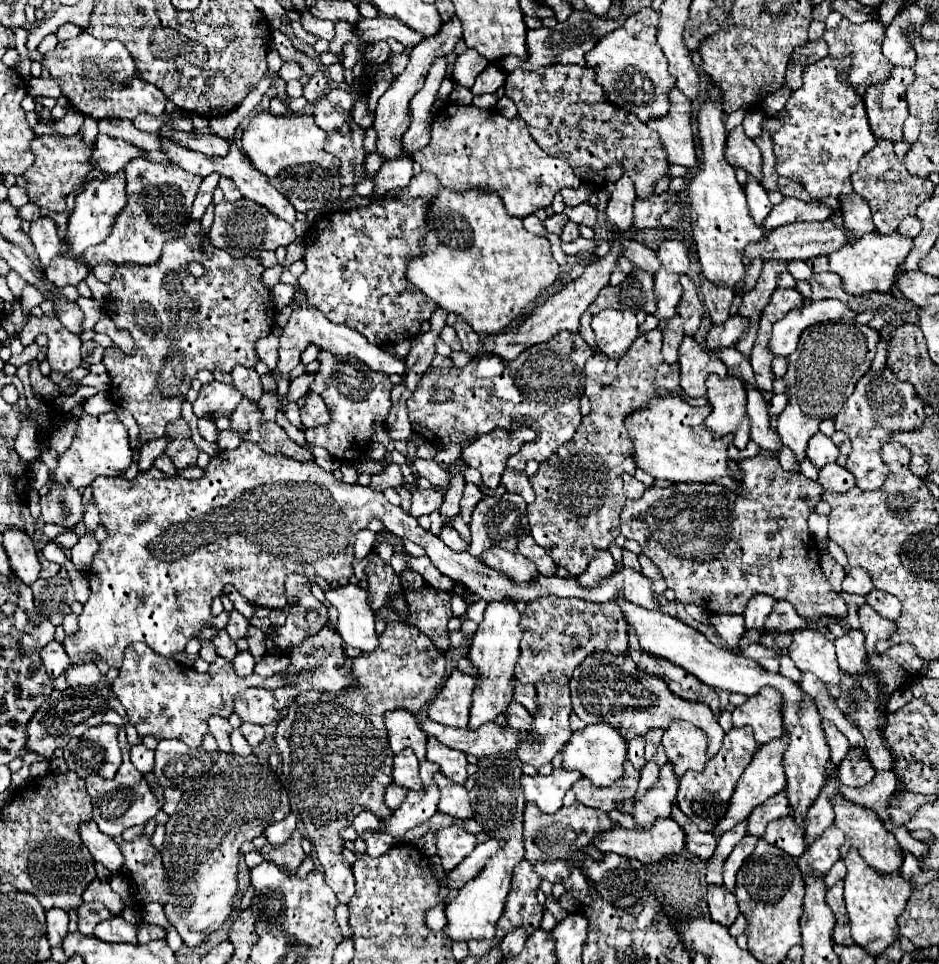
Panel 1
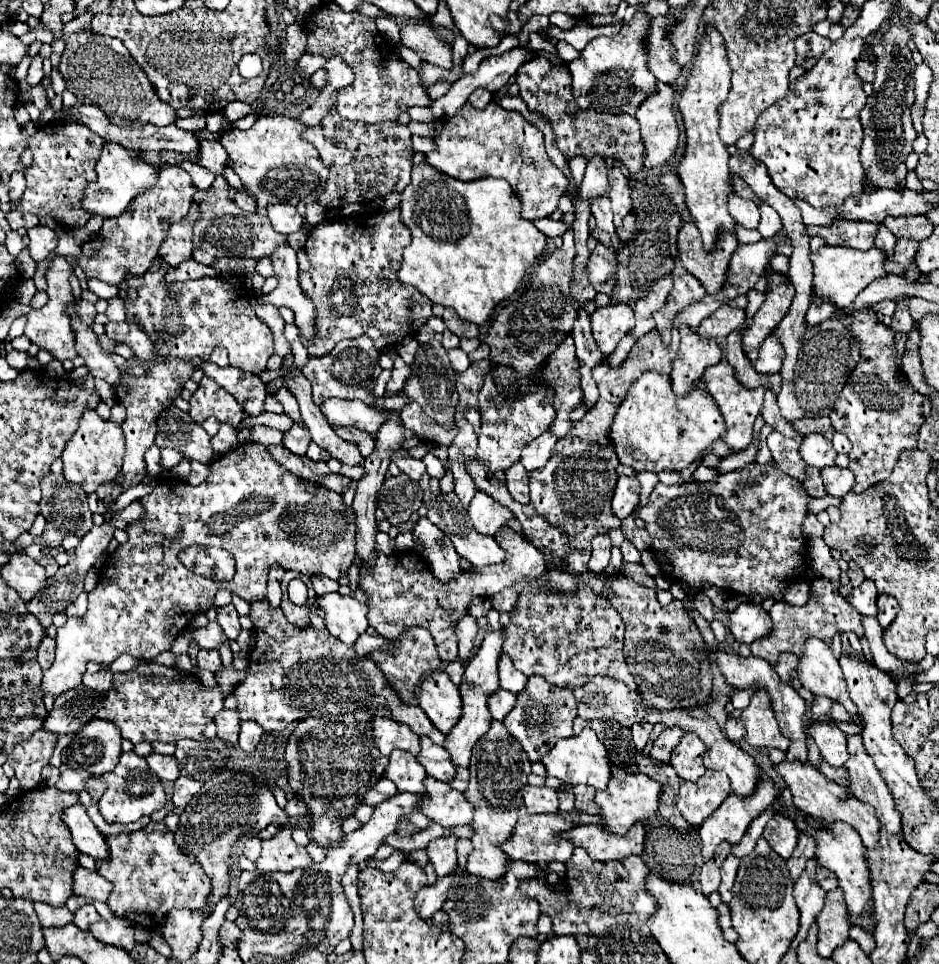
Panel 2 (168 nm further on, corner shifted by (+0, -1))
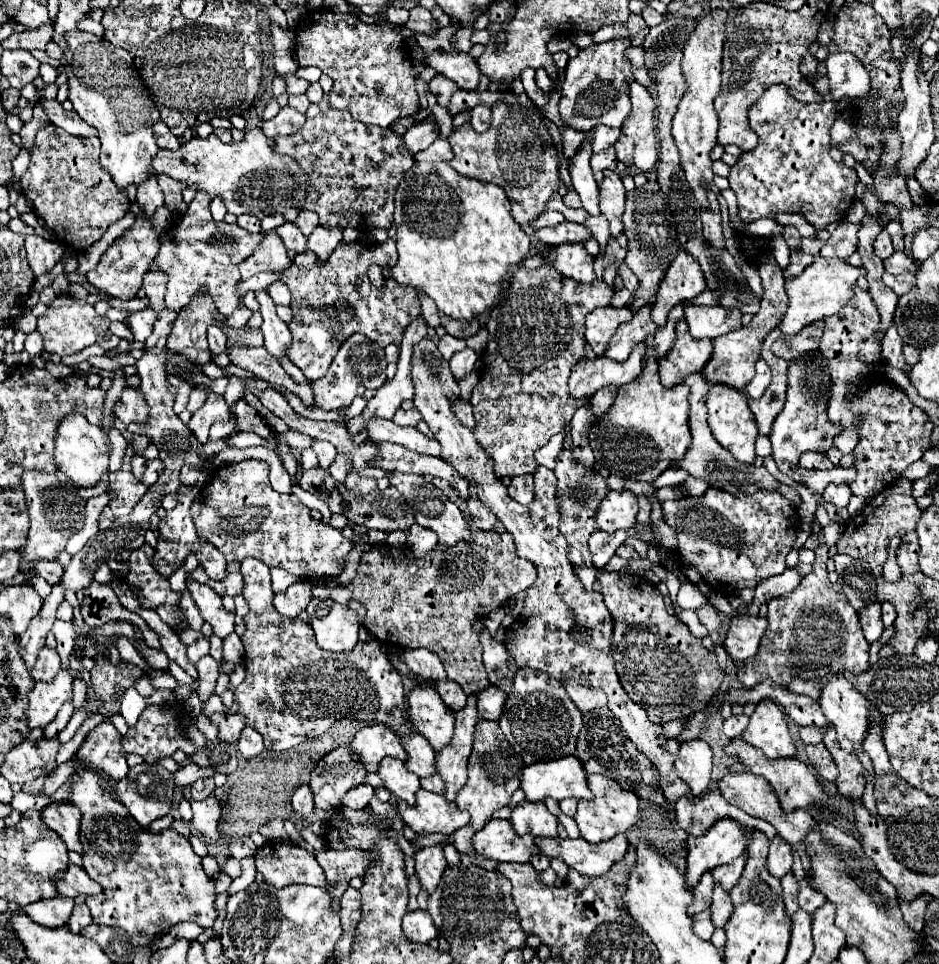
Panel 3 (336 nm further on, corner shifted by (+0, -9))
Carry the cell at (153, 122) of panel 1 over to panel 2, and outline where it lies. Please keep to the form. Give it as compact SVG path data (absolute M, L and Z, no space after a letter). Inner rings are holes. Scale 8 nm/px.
M186 117L186 119L176 119L174 125L180 129L186 129L186 131L194 131L194 129L204 127L204 119L202 117Z

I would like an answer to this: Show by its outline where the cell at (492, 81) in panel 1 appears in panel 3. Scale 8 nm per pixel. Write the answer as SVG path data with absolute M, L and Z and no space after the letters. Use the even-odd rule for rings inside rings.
M476 105L472 111L472 119L470 119L470 125L476 133L484 133L488 131L490 127L490 107L486 105Z

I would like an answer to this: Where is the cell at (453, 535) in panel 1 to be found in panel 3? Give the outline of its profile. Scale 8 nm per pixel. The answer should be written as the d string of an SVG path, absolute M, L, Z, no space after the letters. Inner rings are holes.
M414 523L410 527L410 531L408 531L408 545L410 545L410 549L414 551L416 557L418 555L422 557L426 551L434 549L436 543L438 543L438 537L436 537L434 531L430 531L426 527L420 527L418 523Z

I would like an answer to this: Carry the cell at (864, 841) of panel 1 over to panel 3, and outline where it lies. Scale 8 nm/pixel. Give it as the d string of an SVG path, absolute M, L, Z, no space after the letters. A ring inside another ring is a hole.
M734 737L726 747L726 755L738 757L740 763L746 767L746 771L764 777L774 793L778 795L778 801L784 811L794 811L794 809L806 809L806 807L826 807L828 805L828 795L824 793L822 785L816 781L816 777L808 771L808 767L798 761L798 759L788 759L788 757L778 757L778 759L768 759L760 749L754 749L752 745L746 745L742 737Z

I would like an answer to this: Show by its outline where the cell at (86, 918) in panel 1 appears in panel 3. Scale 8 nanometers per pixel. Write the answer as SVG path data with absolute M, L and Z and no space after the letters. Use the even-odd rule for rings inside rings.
M76 905L72 915L70 915L70 921L68 921L68 929L72 933L80 933L86 925L92 923L92 917L90 917L90 911L86 905Z

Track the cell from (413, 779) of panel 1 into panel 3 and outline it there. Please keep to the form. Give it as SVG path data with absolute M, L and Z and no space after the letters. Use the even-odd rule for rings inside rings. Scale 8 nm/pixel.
M384 757L380 761L378 775L382 779L382 785L386 789L390 789L398 799L406 801L408 805L416 803L414 795L420 789L420 781L418 781L418 777L414 773L406 771L406 767L404 767L404 763L400 759Z

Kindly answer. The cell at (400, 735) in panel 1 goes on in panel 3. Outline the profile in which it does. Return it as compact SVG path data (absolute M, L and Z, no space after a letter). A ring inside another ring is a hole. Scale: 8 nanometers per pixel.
M370 725L356 733L356 737L350 743L350 749L354 755L358 755L360 763L368 773L376 773L378 763L388 755L406 761L406 751L400 745L396 733L392 729L386 729L386 725Z

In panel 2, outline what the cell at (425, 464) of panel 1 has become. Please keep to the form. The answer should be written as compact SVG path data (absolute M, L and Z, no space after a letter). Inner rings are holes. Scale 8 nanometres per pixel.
M404 451L394 453L394 455L392 455L392 461L394 461L410 479L414 479L414 481L418 481L418 479L426 473L426 465L424 465L422 461L418 461L418 459L412 459L412 457L404 455Z

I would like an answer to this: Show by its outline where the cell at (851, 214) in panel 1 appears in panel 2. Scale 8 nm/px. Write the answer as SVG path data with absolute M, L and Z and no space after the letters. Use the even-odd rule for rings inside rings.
M878 223L878 233L874 235L874 245L878 249L882 249L884 253L892 255L894 253L894 245L896 245L896 237L886 229L886 225Z

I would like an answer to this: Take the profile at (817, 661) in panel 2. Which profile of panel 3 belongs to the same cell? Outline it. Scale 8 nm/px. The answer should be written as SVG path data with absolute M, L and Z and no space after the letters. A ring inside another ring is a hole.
M842 673L834 675L822 689L820 707L838 731L838 743L848 753L864 753L864 739L870 727L870 711L874 705L862 697Z

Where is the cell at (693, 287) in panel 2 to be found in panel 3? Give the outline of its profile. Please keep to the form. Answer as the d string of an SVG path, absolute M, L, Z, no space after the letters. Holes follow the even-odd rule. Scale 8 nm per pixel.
M680 249L676 259L668 265L666 275L660 279L660 287L652 303L652 321L658 327L666 325L666 317L672 307L698 297L704 289L706 281L700 265L690 253Z

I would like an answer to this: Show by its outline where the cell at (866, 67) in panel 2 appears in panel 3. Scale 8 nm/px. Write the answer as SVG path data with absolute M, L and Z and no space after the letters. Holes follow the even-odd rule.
M834 53L826 61L832 101L870 93L870 79L860 61L850 53Z

